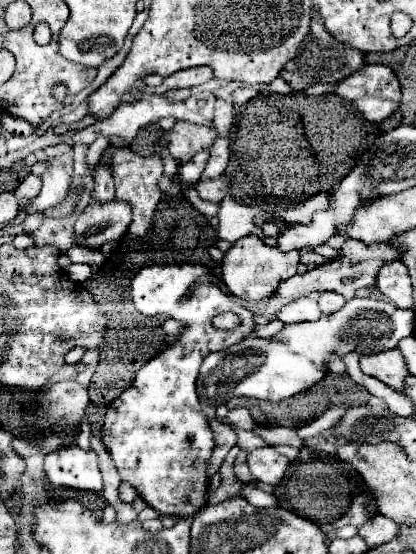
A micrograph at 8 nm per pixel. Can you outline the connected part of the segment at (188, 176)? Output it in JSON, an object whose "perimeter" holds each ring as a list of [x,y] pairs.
{"perimeter":[[[202,150],[198,152],[190,162],[182,164],[180,170],[178,170],[178,182],[188,186],[188,184],[196,184],[204,166],[206,166],[206,160],[210,158],[210,150]]]}

